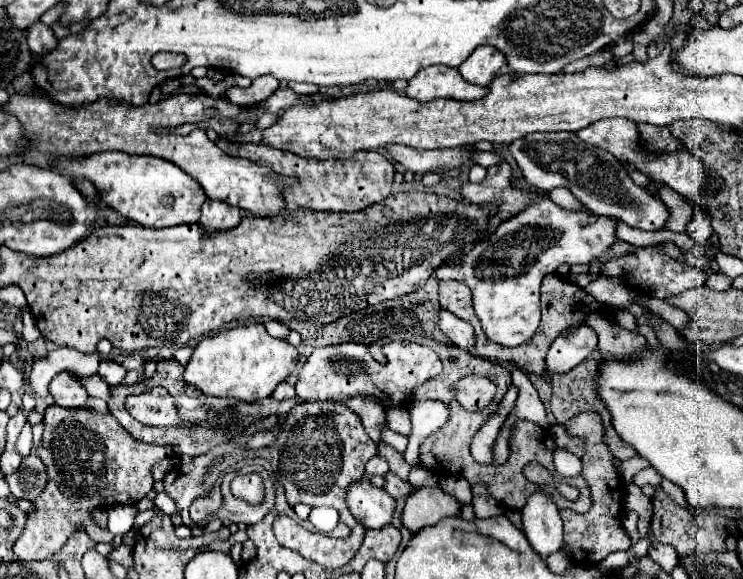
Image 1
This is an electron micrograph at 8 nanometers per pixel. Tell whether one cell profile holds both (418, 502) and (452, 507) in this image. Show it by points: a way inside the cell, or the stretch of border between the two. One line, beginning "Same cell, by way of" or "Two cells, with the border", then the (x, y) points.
Same cell, by way of (435, 507)

